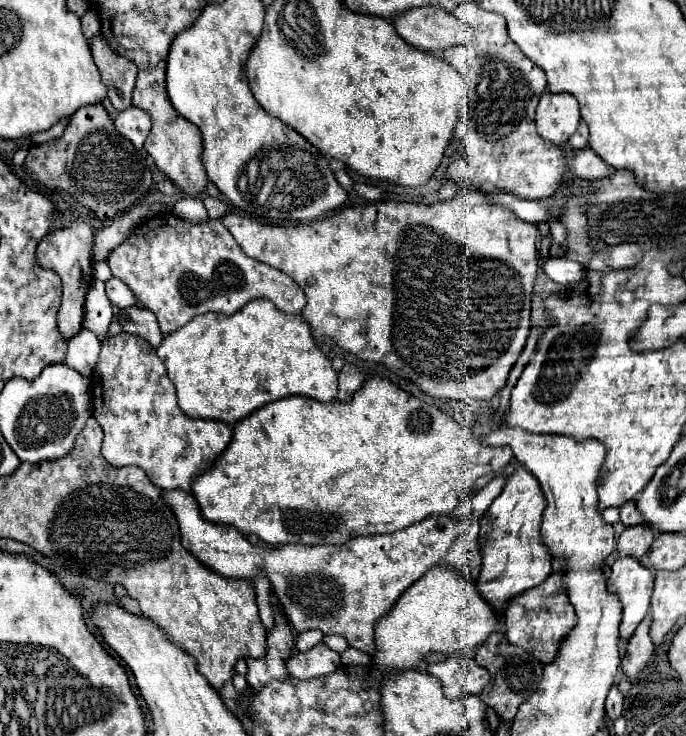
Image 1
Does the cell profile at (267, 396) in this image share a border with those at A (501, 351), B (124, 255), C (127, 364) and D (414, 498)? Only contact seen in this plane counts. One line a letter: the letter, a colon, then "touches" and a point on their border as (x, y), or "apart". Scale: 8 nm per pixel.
A: touches (310, 327)
B: touches (236, 311)
C: touches (177, 399)
D: touches (280, 399)

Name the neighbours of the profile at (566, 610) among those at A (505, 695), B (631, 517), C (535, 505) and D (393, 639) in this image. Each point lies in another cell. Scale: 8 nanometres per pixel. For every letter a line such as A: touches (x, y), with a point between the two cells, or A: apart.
A: touches (521, 647)
B: apart
C: touches (527, 589)
D: touches (503, 619)

